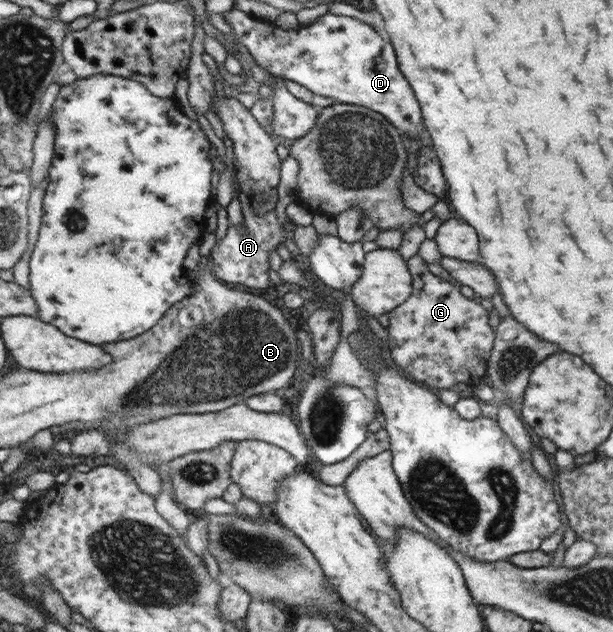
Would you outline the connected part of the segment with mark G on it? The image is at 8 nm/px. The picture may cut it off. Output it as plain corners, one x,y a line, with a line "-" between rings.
417,254
409,258
409,267
412,271
412,295
387,314
390,324
384,340
391,359
399,369
432,389
478,382
487,373
487,361
495,337
485,307
463,297
449,281
433,275

